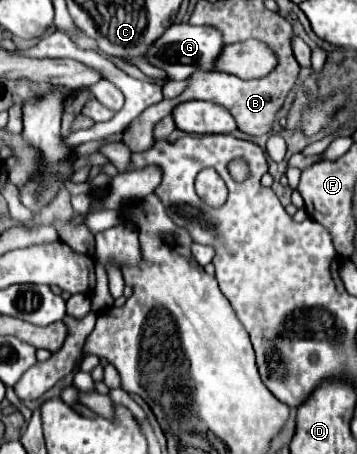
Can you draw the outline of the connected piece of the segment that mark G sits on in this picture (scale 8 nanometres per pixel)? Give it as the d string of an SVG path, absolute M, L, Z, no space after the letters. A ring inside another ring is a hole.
M175 23L165 31L165 35L161 39L155 41L155 45L149 51L149 61L155 67L163 67L163 57L165 57L163 69L167 73L167 79L181 81L181 79L187 79L189 75L193 75L195 71L215 71L215 63L223 51L223 47L225 47L225 43L223 43L219 29L207 27L207 25L195 27L189 23Z

